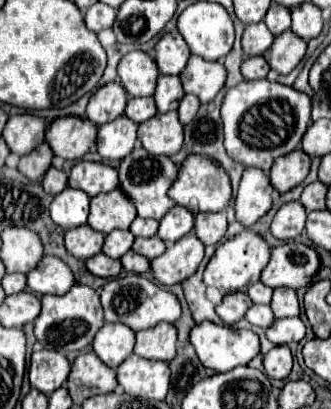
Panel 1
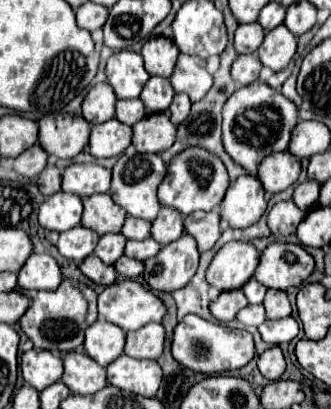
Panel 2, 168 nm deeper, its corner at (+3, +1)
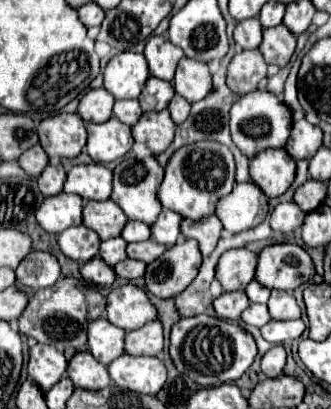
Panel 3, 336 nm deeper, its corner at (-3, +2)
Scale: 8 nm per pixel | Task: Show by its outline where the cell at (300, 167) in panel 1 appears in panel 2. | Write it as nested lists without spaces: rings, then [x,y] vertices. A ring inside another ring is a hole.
[[[288,151],[264,157],[258,171],[258,179],[268,193],[280,193],[288,189],[298,179],[298,175],[300,175],[300,161]]]

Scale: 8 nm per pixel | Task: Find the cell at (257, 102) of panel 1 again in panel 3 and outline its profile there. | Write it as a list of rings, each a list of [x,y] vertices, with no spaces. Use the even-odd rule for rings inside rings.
[[[254,90],[240,96],[230,108],[230,132],[234,144],[240,152],[248,158],[254,158],[258,152],[268,148],[284,148],[286,140],[290,138],[292,128],[292,112],[290,108],[276,98],[276,94],[264,90]]]

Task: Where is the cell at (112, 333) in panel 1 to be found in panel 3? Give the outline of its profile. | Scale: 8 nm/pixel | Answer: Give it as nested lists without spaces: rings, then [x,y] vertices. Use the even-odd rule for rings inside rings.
[[[98,318],[88,326],[88,350],[102,364],[110,364],[124,354],[124,330]]]

